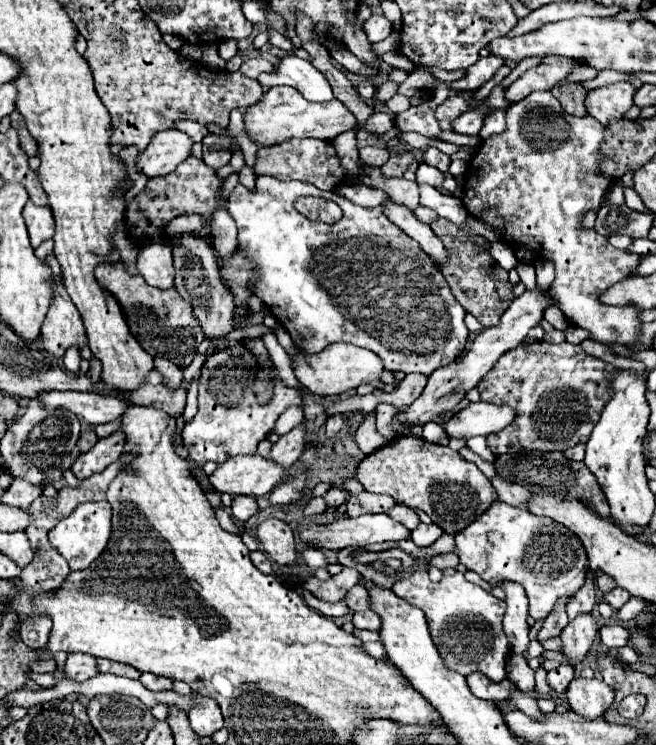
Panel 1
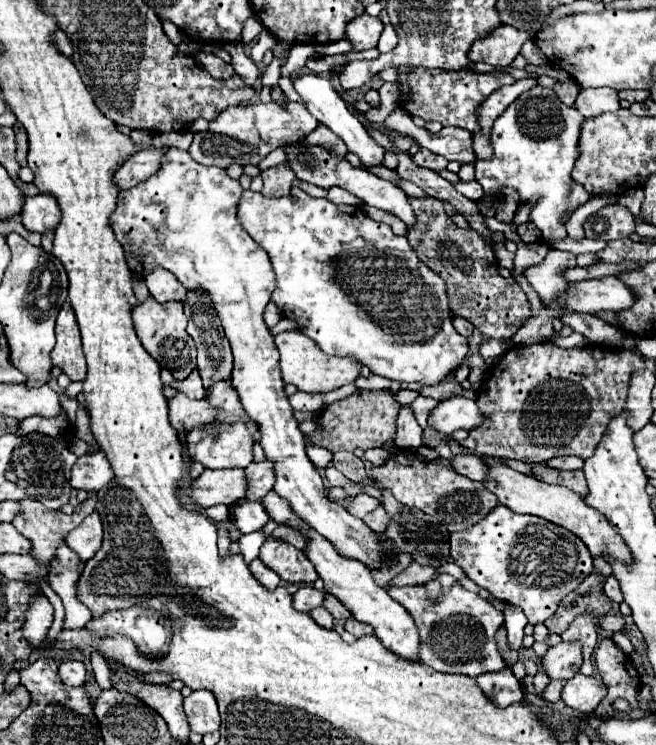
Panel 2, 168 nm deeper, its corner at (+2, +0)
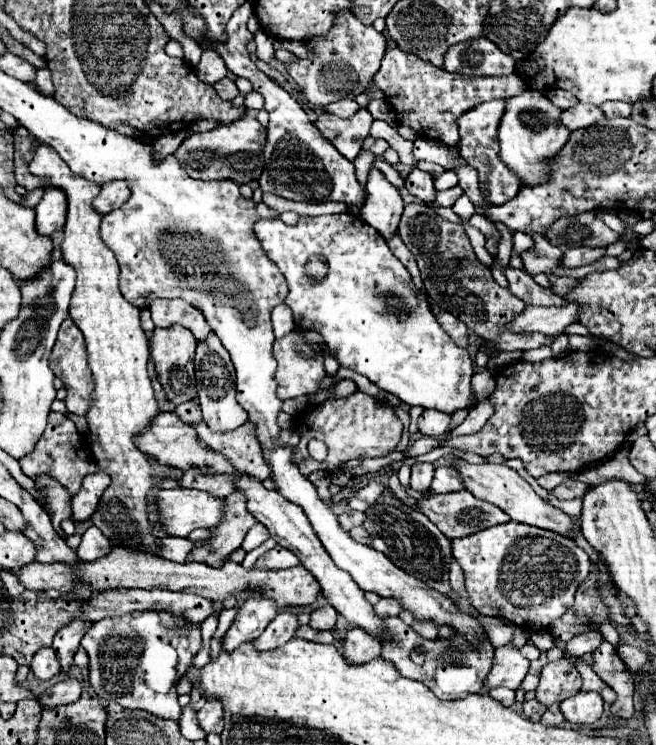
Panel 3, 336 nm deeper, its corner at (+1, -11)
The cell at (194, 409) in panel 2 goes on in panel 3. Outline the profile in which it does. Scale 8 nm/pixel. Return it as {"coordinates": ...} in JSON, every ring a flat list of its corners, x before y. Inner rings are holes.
{"coordinates":[[205,421,191,423,197,433,197,439,211,447,215,453,221,453,231,461,237,471,243,471,259,481,269,477,269,465,261,459,261,447,257,447,257,439,253,439,253,425,245,423,237,427,237,431,217,433,211,431]]}

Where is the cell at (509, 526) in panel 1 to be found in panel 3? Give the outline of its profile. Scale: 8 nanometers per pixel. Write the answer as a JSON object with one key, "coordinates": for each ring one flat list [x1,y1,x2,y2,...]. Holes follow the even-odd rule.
{"coordinates":[[507,521,485,531,473,533,463,539,453,541,453,557,461,565,465,573,465,587,471,597,473,607,483,615,503,617,523,629,547,629,555,619,559,619,575,599,577,587,587,579,591,571,591,561,587,553,577,547,573,539,565,539,565,535,557,535,553,531,545,531,539,527]]}

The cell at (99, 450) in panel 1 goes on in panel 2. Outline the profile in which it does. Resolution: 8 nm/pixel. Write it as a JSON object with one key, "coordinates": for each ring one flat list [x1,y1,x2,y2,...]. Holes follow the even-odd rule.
{"coordinates":[[104,452,86,454,76,460,72,466,72,478,70,486,74,490,86,490,86,492,98,492,112,480,112,468,104,456]]}

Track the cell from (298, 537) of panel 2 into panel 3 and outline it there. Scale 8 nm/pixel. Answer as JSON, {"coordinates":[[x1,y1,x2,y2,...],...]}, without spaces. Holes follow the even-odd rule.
{"coordinates":[[275,545,271,551,267,551,263,557,257,559,257,569,285,569,285,567,293,567,293,563,297,563,297,557,293,555,293,551]]}

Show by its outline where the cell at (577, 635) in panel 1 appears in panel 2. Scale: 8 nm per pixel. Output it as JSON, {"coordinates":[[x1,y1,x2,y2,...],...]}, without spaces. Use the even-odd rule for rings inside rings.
{"coordinates":[[560,642,558,646,548,648,542,658,544,672,550,680,570,680,580,672,582,666,582,646,580,642]]}

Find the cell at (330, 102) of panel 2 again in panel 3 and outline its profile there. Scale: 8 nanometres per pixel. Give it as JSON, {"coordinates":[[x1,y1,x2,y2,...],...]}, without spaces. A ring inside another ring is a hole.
{"coordinates":[[371,167,365,187,369,189,369,203,365,203,357,211,357,217,361,217,385,239,389,239,389,235,397,231,397,223,405,207,403,197,399,189,391,185,377,167]]}

